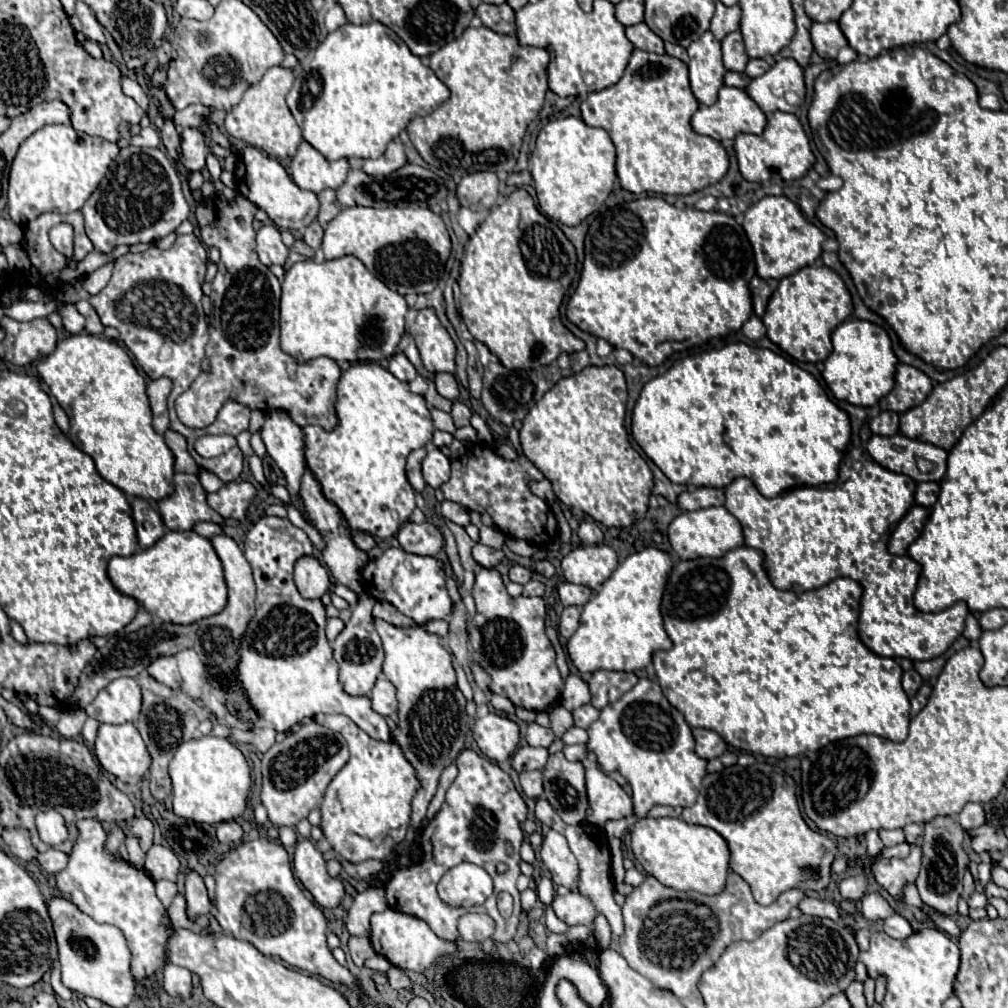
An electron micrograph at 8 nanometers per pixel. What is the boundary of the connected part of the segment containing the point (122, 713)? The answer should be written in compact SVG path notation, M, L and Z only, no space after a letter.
M130 677L114 679L98 697L84 709L100 723L134 723L140 713L140 687Z

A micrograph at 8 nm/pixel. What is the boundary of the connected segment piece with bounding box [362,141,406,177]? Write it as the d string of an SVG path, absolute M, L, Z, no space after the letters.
M390 141L388 143L388 149L382 157L378 159L366 159L362 163L362 169L372 175L372 177L378 177L378 175L390 175L392 171L400 169L402 165L406 165L406 155L404 155L404 145L400 141Z

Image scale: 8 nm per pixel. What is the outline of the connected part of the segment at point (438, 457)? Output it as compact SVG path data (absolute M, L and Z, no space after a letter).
M430 447L424 461L422 461L422 473L424 473L424 481L430 487L434 487L434 489L440 487L450 477L450 461L448 461L448 457L440 449Z

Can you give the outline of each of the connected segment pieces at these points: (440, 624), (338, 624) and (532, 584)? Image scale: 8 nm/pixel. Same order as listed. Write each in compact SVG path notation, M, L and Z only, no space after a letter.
M428 621L426 625L420 625L420 627L428 633L438 635L438 637L446 637L446 633L448 633L448 623L446 621Z
M328 619L328 623L326 623L326 637L328 637L328 641L332 643L342 629L344 629L342 619Z
M530 579L526 585L524 585L524 595L528 595L528 597L544 597L546 595L546 587L544 587L544 583L542 581L538 581L538 579Z

